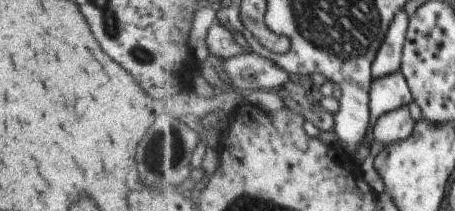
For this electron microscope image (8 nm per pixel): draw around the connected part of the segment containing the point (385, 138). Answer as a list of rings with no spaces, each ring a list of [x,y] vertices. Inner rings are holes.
[[[409,105],[383,114],[373,125],[370,137],[384,146],[407,139],[414,131],[416,121],[411,115]]]

